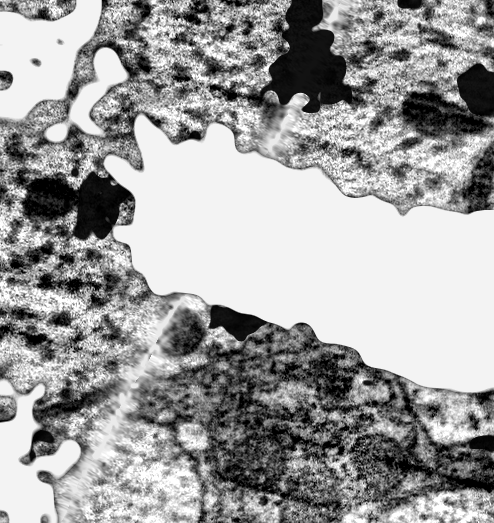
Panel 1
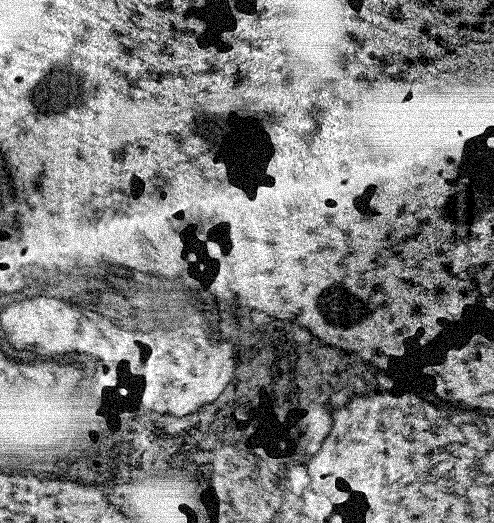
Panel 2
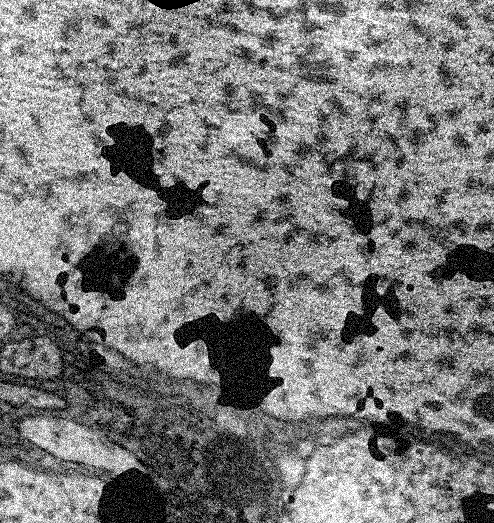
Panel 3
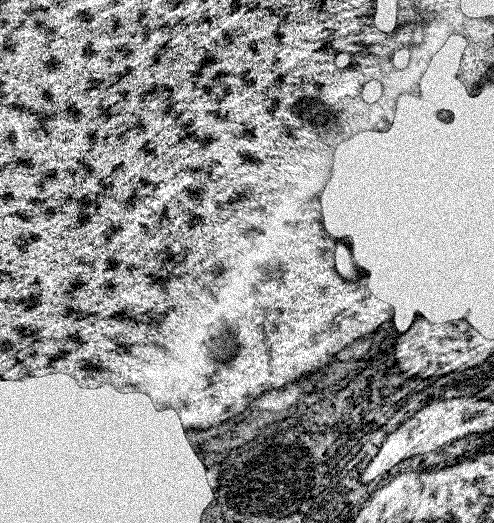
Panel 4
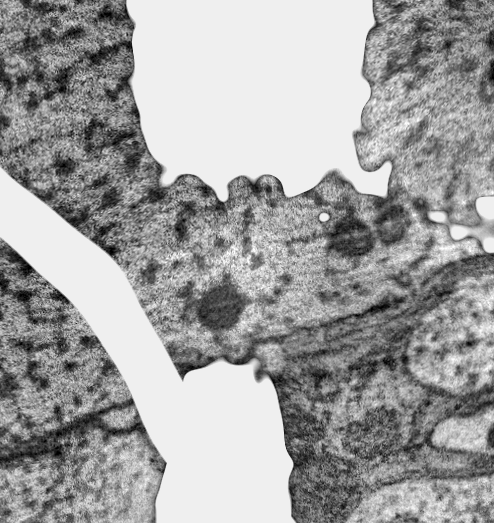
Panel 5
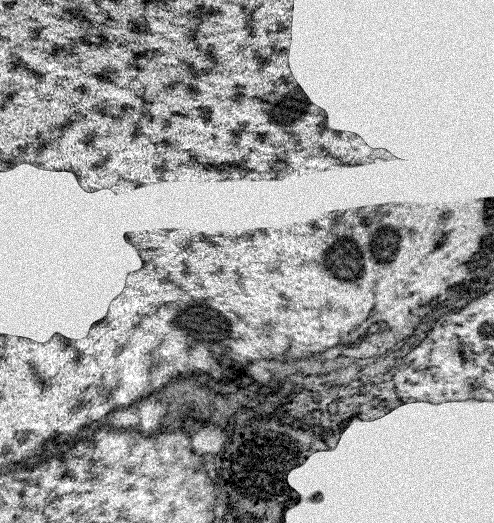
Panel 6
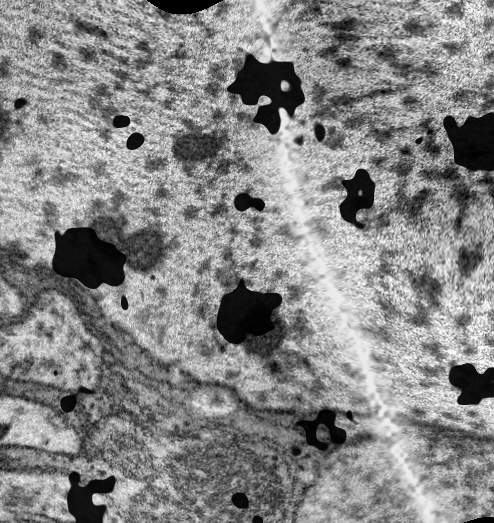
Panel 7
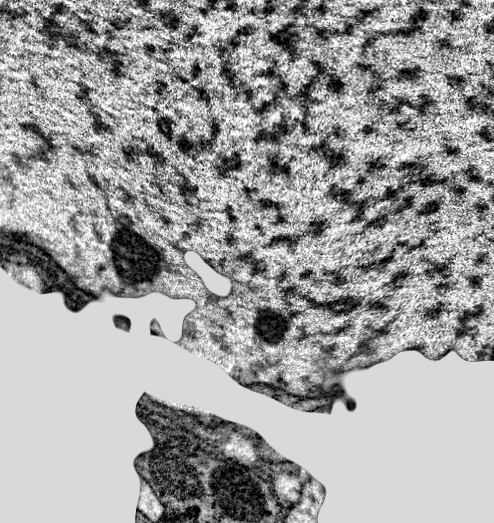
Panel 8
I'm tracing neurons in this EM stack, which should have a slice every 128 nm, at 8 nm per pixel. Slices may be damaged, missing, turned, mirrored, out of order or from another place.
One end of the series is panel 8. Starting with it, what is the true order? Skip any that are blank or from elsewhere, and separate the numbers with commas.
8, 3, 4, 7, 5, 6, 1, 2

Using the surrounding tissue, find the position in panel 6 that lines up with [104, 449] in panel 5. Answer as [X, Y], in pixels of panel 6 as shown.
[128, 465]

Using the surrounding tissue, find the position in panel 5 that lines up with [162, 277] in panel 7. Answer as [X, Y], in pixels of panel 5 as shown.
[338, 262]

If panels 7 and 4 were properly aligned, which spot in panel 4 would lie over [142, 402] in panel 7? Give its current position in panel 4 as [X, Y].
[340, 396]

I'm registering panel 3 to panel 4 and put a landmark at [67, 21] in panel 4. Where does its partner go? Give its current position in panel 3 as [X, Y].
[443, 34]

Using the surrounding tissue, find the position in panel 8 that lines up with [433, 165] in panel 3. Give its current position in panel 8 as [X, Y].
[455, 123]

